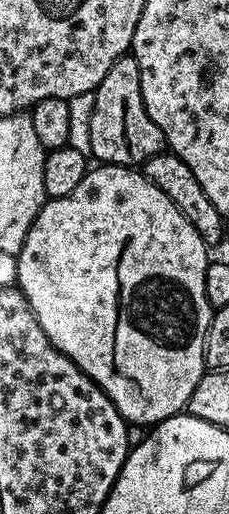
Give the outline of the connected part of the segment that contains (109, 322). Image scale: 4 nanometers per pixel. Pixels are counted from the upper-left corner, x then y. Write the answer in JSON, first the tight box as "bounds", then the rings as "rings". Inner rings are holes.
{"bounds":[16,163,213,427],"rings":[[[104,163],[96,166],[98,169],[90,168],[85,178],[71,191],[71,195],[54,197],[46,200],[37,217],[31,223],[27,231],[27,239],[23,243],[20,253],[16,254],[17,278],[16,288],[20,289],[39,327],[51,339],[51,343],[71,363],[79,366],[95,384],[98,385],[115,403],[119,415],[125,418],[129,425],[144,425],[152,427],[169,417],[175,417],[188,406],[191,399],[191,391],[199,383],[199,379],[207,371],[205,368],[205,336],[209,320],[213,318],[213,309],[207,303],[207,291],[205,290],[205,276],[207,267],[211,260],[211,249],[203,243],[199,231],[187,223],[183,211],[159,191],[154,181],[148,181],[144,172],[128,165],[107,165]]]}

